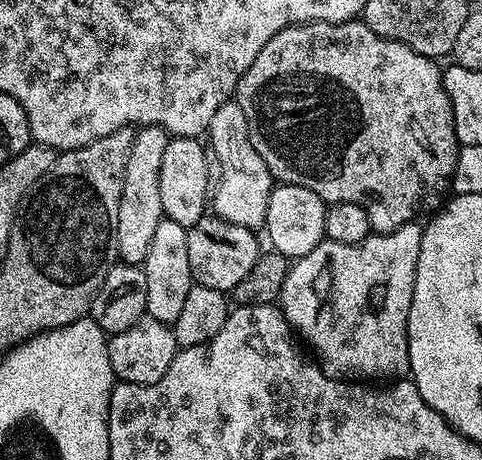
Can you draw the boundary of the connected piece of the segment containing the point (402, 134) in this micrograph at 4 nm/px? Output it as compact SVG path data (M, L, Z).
M362 20L304 22L301 26L291 26L278 32L278 36L274 36L274 40L270 40L270 44L266 44L266 48L258 52L254 64L250 64L242 80L238 80L234 100L246 116L246 124L250 128L250 144L254 144L258 156L266 160L266 168L277 183L310 188L310 192L318 192L318 196L326 204L333 202L358 204L358 208L363 208L366 216L370 216L370 224L375 233L389 234L402 228L407 222L423 219L439 210L453 189L455 166L461 145L457 142L454 132L454 112L450 96L446 96L444 75L441 67L436 66L439 65L433 59L414 52L414 48L398 40L378 36L378 32L370 32L370 28Z

